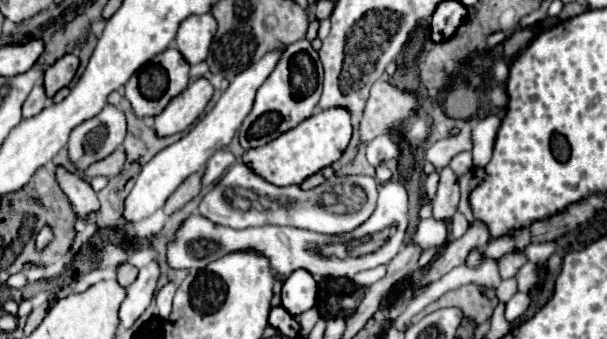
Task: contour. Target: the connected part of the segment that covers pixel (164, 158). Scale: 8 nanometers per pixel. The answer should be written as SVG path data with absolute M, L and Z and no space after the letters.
M272 51L268 55L264 55L258 63L254 63L252 67L248 67L246 71L238 73L230 87L222 93L222 97L218 99L218 103L214 105L214 109L210 113L206 113L180 141L172 143L170 147L162 149L158 155L154 155L140 171L134 189L130 191L130 195L124 199L124 211L122 217L126 223L138 223L146 217L150 217L154 211L158 211L166 199L192 175L204 169L206 161L212 157L212 153L216 153L218 149L226 147L232 137L236 135L238 127L242 125L242 121L246 119L246 115L252 109L254 103L254 95L258 91L258 87L266 81L266 77L272 73L274 65L278 63L280 53Z

